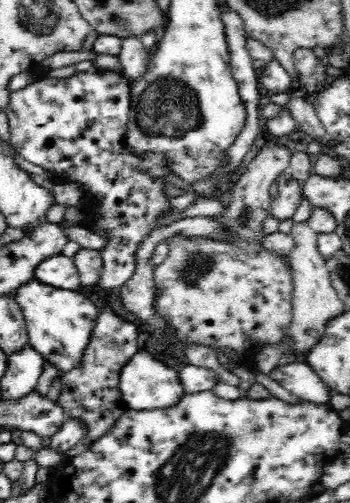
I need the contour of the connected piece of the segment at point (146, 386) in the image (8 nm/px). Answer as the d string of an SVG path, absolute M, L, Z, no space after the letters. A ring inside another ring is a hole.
M143 350L137 351L131 360L119 370L119 392L121 397L133 410L153 410L153 408L167 408L179 402L183 396L183 385L179 383L179 373L159 360L156 355Z

